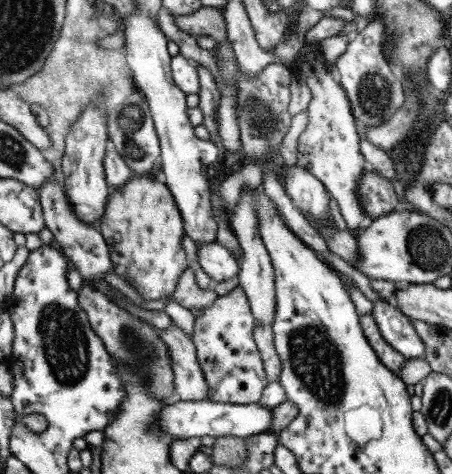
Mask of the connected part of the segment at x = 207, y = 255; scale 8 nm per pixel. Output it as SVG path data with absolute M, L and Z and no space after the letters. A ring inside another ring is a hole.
M220 243L197 246L197 261L214 283L227 283L228 280L239 279L241 263Z

